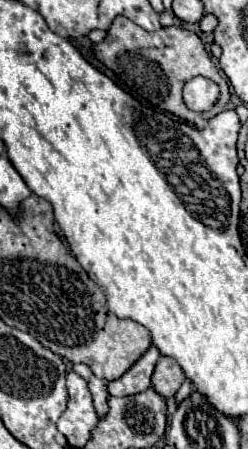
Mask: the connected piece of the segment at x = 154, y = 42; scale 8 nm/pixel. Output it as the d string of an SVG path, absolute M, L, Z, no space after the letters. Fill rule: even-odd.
M119 16L113 20L111 28L107 30L107 36L103 42L95 44L95 54L97 58L111 68L119 78L123 78L127 84L131 84L137 92L141 92L153 106L171 112L179 118L183 118L189 124L195 124L199 130L203 130L209 120L223 112L229 104L229 84L223 78L223 74L215 68L215 64L211 62L201 38L185 28L161 28L157 32L147 32L141 26L137 26L135 22L131 22L125 16ZM195 76L205 76L205 78L213 78L213 82L219 84L221 88L221 98L217 100L215 108L211 108L209 112L193 112L185 106L183 98L181 98L181 88L189 78Z

